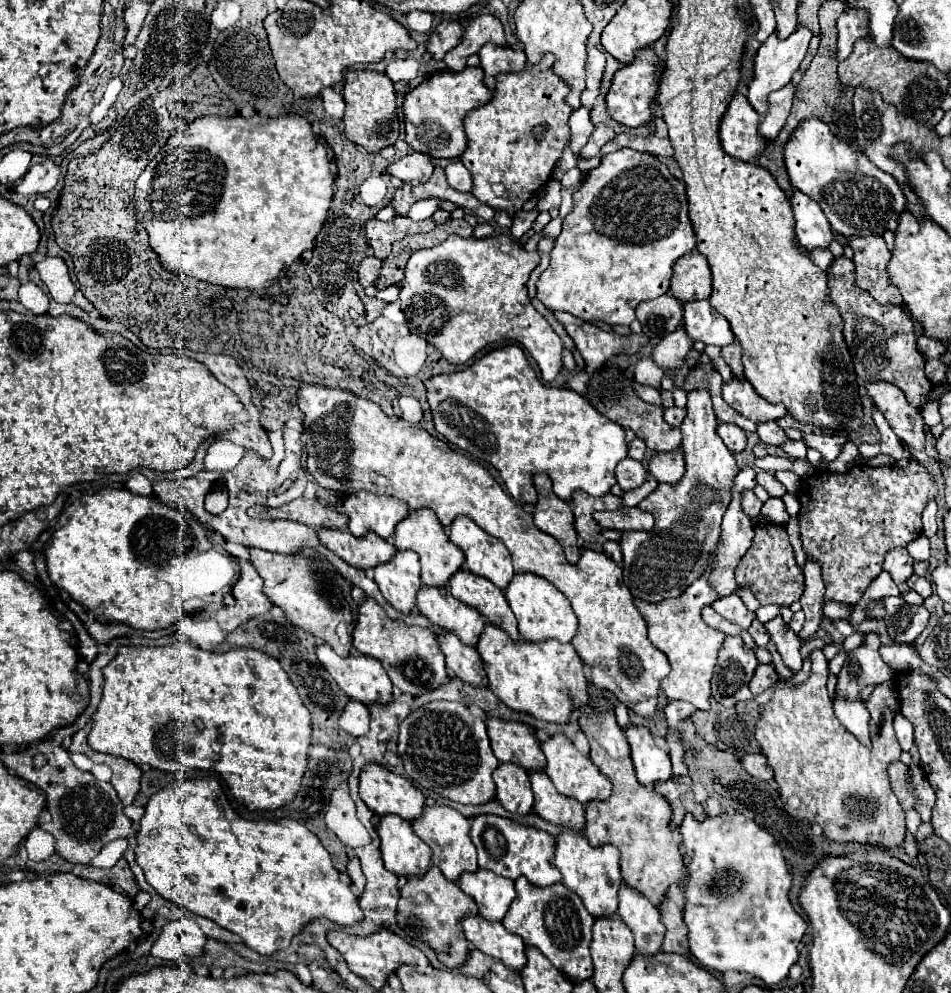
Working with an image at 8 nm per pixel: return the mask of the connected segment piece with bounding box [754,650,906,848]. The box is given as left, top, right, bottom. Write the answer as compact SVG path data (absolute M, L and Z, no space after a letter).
M812 650L810 660L812 660L810 678L792 688L788 686L776 688L770 702L762 706L760 720L756 722L756 730L754 730L754 736L758 744L762 746L762 752L766 754L768 764L774 768L774 780L780 786L780 796L782 796L786 812L794 818L804 818L808 822L820 824L824 834L834 842L842 842L842 844L860 842L870 846L876 846L882 842L884 848L902 844L904 832L906 832L904 810L898 798L894 796L888 780L882 776L886 774L888 766L900 758L900 752L902 752L892 730L892 718L894 718L892 710L898 708L898 704L866 702L866 710L870 712L870 726L872 726L872 736L870 736L872 746L866 748L850 732L846 732L846 728L840 724L840 720L834 714L832 698L828 696L828 690L826 690L828 660L824 652Z

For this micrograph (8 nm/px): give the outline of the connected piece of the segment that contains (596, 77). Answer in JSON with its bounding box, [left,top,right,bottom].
[586,48,606,90]

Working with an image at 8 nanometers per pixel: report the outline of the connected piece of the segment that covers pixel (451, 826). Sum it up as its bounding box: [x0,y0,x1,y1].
[414,806,476,882]

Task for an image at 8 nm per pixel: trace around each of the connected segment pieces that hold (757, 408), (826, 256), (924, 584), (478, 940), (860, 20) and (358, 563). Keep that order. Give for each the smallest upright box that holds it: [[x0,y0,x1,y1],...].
[[722,376,788,422],[808,250,834,270],[906,574,932,598],[462,916,526,972],[838,8,868,60],[318,530,396,570]]

